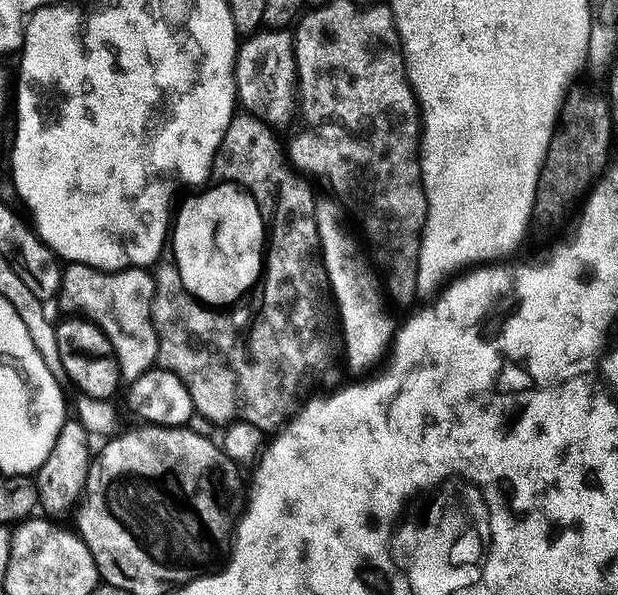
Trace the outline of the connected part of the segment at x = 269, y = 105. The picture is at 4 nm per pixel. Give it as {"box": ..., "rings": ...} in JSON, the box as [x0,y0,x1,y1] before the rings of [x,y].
{"box":[234,28,295,127],"rings":[[[262,28],[239,45],[238,54],[234,58],[234,88],[241,109],[262,119],[271,127],[278,126],[295,115],[294,41],[289,29]]]}

